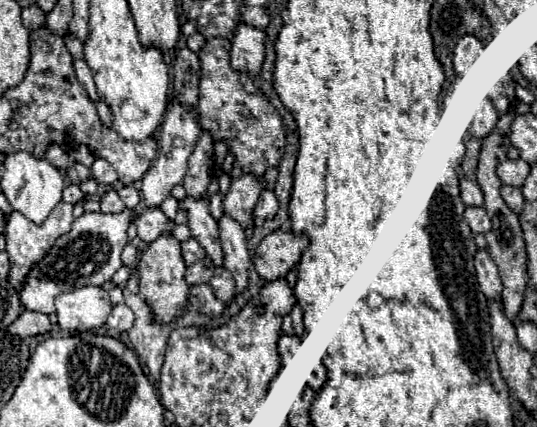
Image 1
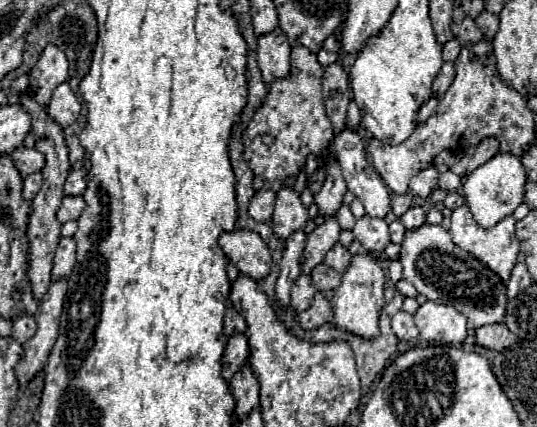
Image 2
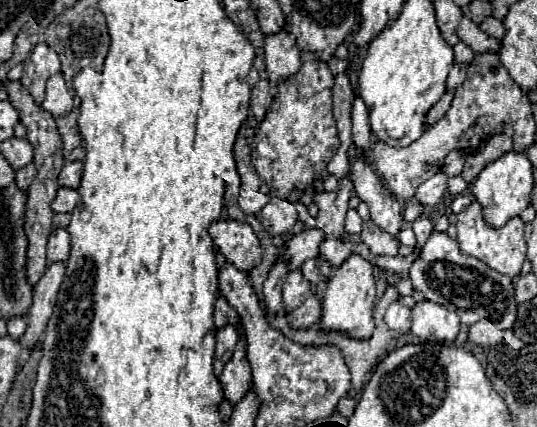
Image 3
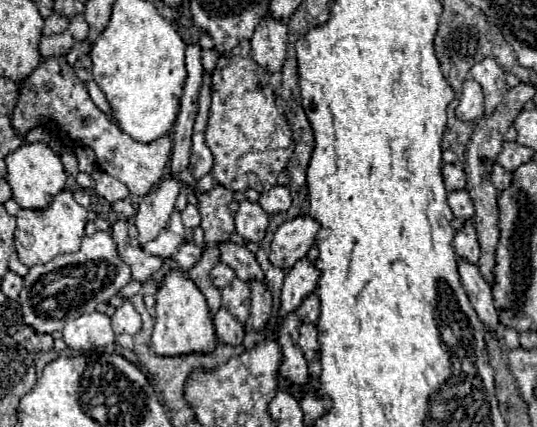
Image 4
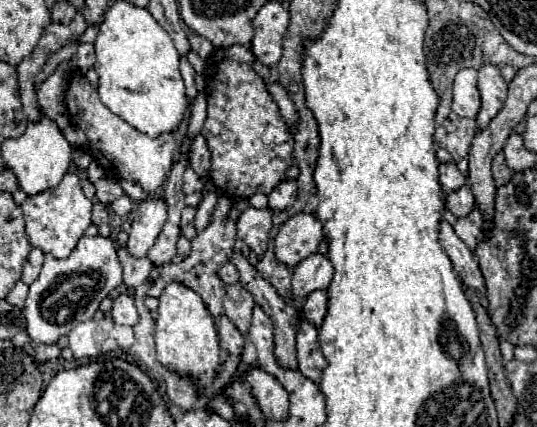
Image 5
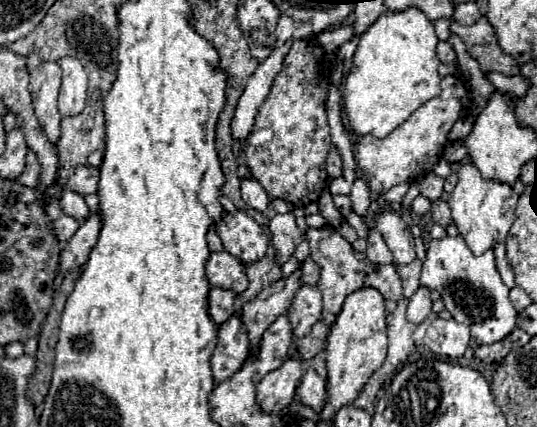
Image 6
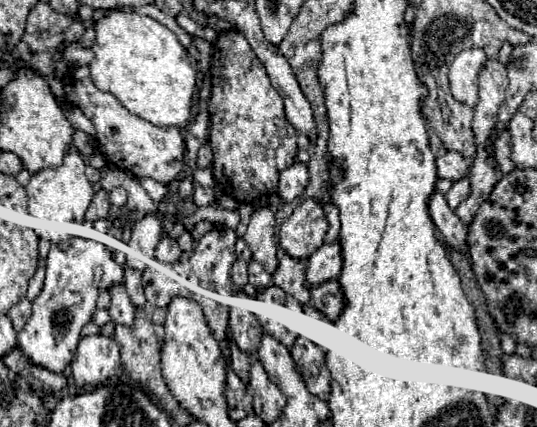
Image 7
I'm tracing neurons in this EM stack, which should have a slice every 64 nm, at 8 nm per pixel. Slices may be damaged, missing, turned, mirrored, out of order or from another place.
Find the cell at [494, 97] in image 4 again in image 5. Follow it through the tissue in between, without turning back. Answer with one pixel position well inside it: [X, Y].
[494, 89]

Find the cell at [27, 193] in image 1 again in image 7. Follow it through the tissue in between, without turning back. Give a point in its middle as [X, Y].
[31, 126]

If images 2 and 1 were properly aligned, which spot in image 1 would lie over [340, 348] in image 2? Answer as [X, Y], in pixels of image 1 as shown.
[183, 342]

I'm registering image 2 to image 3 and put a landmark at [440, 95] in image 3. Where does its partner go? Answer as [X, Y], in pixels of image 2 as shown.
[432, 89]

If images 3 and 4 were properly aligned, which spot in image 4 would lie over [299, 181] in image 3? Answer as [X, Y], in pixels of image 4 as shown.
[244, 175]

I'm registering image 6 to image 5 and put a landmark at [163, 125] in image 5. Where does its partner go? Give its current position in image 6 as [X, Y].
[369, 125]

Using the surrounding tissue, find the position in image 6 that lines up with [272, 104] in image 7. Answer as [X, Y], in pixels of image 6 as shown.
[266, 117]

